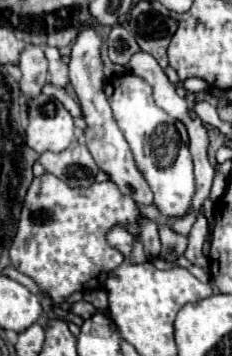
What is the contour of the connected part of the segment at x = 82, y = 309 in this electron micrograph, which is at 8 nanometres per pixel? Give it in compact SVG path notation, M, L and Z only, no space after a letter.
M79 300L79 302L75 302L75 304L71 304L71 308L69 308L73 314L77 314L77 316L81 316L81 318L85 318L87 320L87 316L91 316L91 312L95 312L95 308L89 304L89 302L85 302L85 300Z

